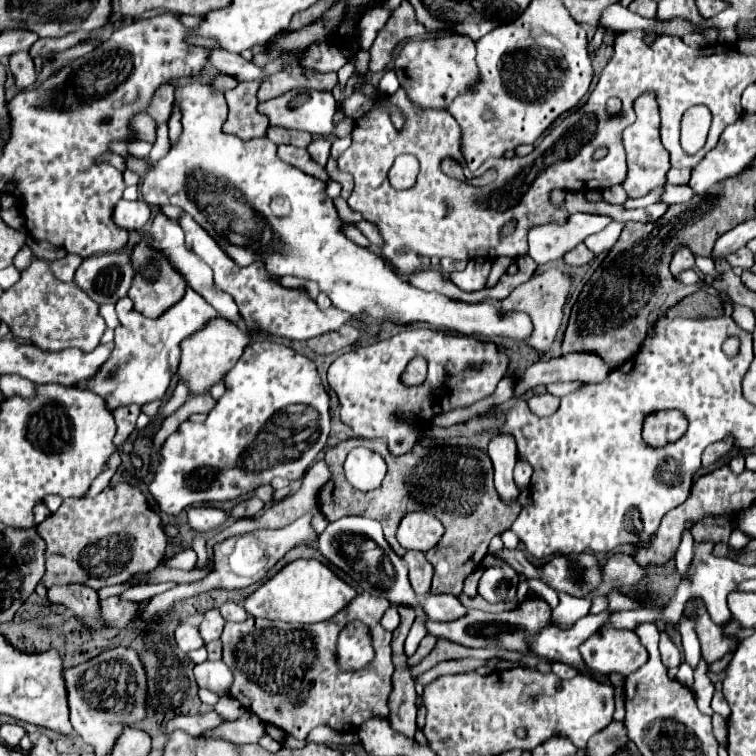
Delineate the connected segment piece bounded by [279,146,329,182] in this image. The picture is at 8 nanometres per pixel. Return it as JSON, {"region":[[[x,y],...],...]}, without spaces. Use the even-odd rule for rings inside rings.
{"region":[[[279,146],[279,158],[299,170],[303,170],[305,174],[311,174],[323,182],[329,180],[329,174],[325,170],[325,166],[319,166],[315,160],[311,160],[309,152],[305,148],[295,148],[295,146]]]}

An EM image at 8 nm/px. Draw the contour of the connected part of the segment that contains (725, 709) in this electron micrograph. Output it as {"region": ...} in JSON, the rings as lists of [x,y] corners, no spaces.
{"region":[[[719,690],[715,692],[715,696],[713,696],[713,700],[711,700],[711,708],[713,708],[715,714],[721,714],[723,718],[729,716],[729,704],[725,702],[725,696],[723,696]]]}

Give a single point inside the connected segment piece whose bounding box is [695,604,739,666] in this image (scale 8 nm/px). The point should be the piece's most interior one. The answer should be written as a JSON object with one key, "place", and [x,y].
{"place":[714,644]}

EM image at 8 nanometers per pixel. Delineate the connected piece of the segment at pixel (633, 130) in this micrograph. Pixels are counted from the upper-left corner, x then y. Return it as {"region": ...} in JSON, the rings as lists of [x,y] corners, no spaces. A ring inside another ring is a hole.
{"region":[[[645,92],[635,100],[635,114],[637,120],[623,132],[623,144],[627,152],[627,176],[623,180],[623,190],[627,198],[641,198],[651,190],[665,184],[665,176],[671,168],[669,152],[661,146],[659,138],[659,110],[657,110],[657,96],[653,92]]]}

